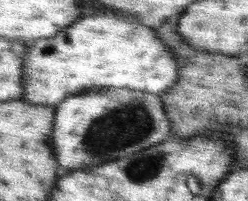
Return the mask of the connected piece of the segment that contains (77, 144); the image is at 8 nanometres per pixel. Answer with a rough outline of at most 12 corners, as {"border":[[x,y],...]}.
{"border":[[105,86],[55,106],[64,174],[167,139],[159,94]]}

